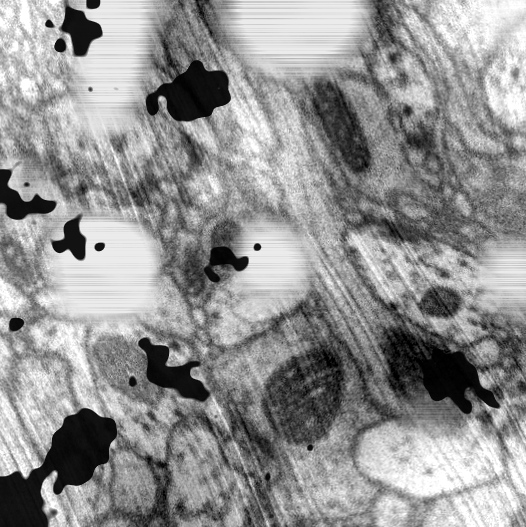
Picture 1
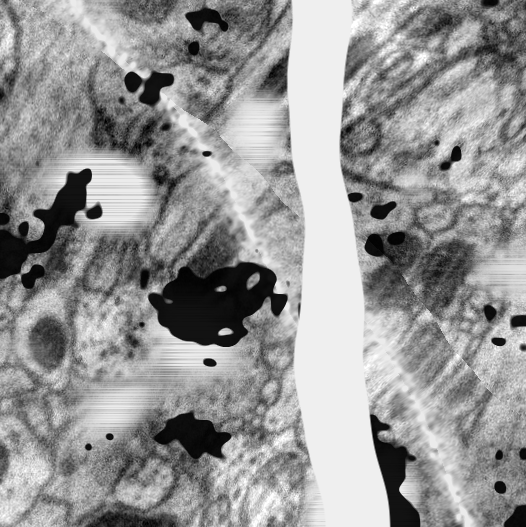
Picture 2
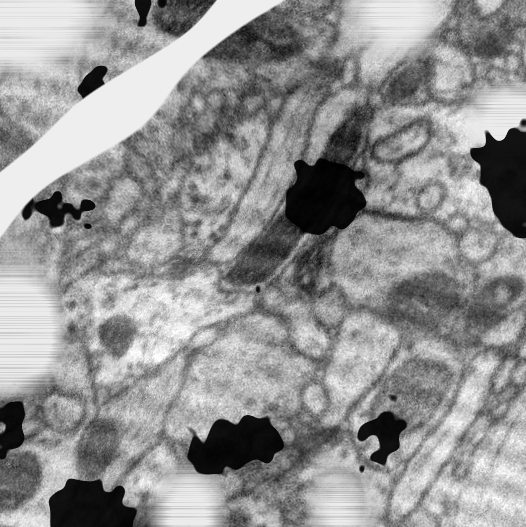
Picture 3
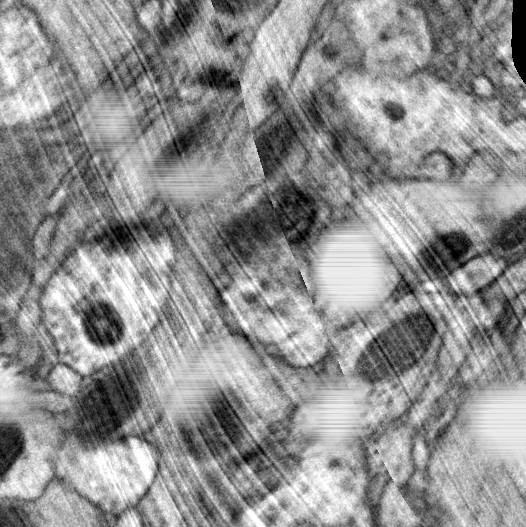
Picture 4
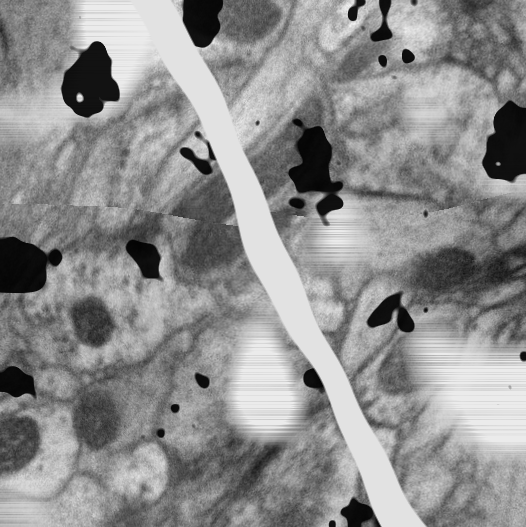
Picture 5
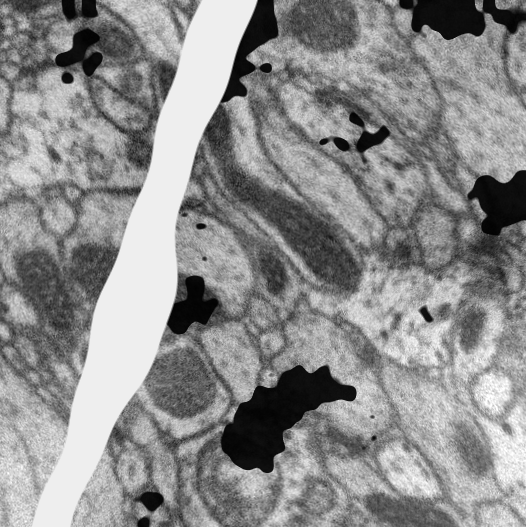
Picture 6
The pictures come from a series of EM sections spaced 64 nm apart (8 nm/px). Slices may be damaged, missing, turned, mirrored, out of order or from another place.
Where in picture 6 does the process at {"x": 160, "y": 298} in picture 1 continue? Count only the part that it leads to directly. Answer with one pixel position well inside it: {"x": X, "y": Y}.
{"x": 232, "y": 350}

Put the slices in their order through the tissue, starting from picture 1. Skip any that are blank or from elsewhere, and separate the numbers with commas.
1, 4, 5, 3, 6, 2

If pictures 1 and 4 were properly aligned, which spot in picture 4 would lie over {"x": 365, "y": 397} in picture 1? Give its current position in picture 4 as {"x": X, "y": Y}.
{"x": 156, "y": 420}

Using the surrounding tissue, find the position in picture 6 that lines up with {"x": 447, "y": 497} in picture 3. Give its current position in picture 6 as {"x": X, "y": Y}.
{"x": 123, "y": 474}

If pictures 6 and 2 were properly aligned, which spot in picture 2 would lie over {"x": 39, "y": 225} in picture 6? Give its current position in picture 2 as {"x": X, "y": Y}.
{"x": 458, "y": 221}

